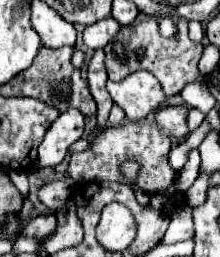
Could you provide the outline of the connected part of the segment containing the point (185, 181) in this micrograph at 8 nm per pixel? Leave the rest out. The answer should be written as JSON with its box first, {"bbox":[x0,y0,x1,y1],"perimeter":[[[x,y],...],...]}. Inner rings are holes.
{"bbox":[175,149,201,193],"perimeter":[[[193,149],[188,155],[188,162],[178,172],[177,179],[175,181],[176,189],[179,192],[185,193],[195,182],[198,177],[198,171],[200,168],[201,157],[198,149]]]}

